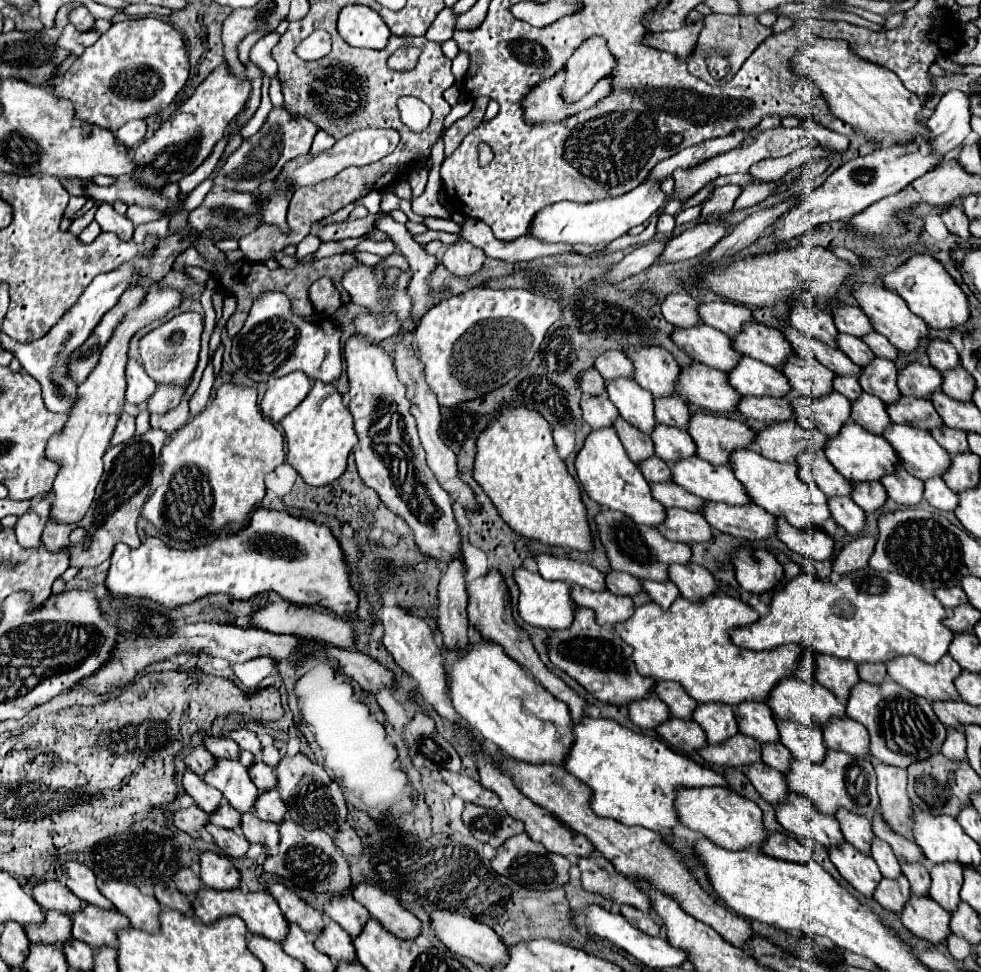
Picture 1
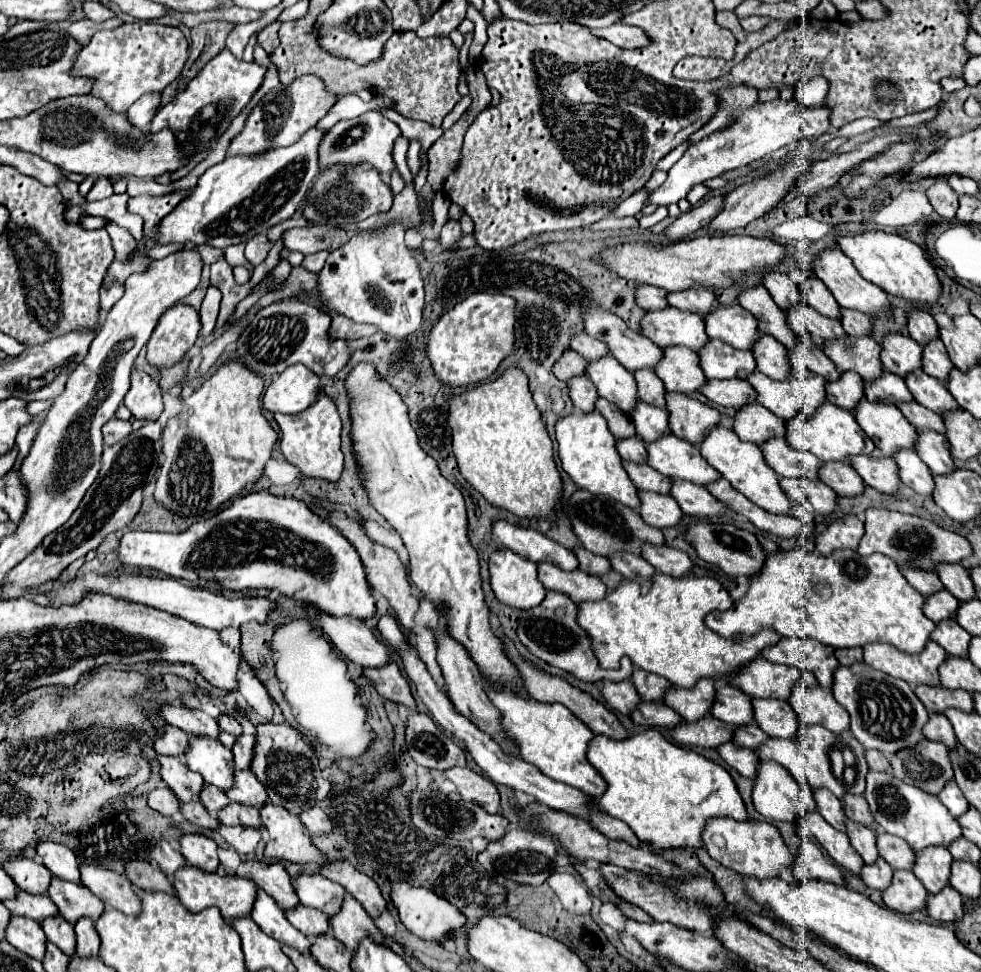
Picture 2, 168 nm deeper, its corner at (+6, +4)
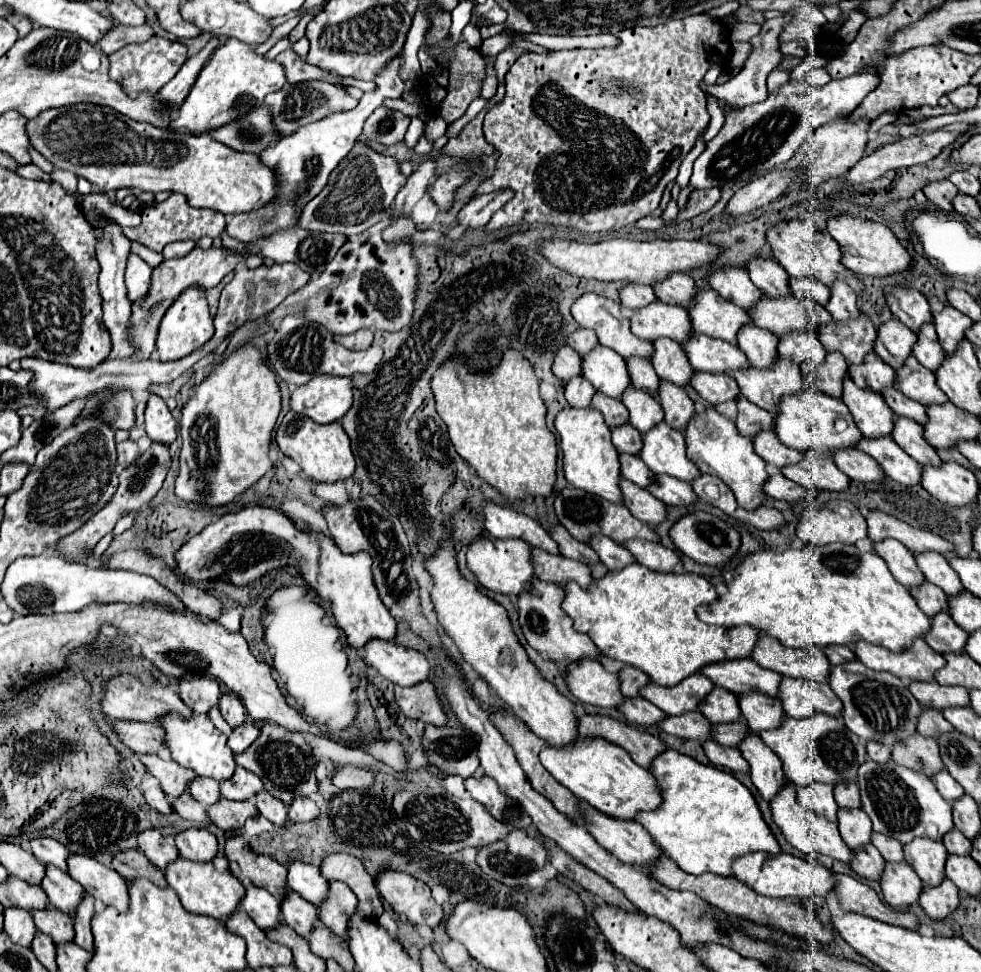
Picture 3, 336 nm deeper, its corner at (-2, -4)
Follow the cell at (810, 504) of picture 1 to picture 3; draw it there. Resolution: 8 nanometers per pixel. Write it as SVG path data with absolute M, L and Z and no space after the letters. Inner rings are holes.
M706 409L694 415L690 425L686 427L686 453L702 473L720 477L734 491L736 501L742 509L754 511L770 501L764 491L764 483L768 481L764 459L756 455L752 441L748 437L742 437L736 425L716 409Z

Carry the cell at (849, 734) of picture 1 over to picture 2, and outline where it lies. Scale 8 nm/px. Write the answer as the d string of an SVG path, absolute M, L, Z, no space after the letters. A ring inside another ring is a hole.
M796 683L788 703L796 711L800 723L808 723L808 725L820 723L832 733L840 733L848 729L850 723L848 711L844 711L844 707L836 703L830 689L822 689L820 685L806 687L806 683Z

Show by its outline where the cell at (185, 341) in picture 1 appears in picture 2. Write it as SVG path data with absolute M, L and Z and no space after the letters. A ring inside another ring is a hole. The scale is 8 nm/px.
M176 303L158 321L148 345L146 359L160 369L180 361L196 343L200 331L200 315L194 307Z

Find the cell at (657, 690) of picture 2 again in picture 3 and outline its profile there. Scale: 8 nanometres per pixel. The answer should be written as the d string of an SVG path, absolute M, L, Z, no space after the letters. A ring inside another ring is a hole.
M626 665L622 671L620 671L620 689L624 693L624 697L640 697L640 689L646 687L650 683L648 675L644 675L644 671L632 667L632 665Z

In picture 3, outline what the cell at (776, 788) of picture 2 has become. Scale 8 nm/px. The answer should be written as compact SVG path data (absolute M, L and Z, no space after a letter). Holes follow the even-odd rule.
M748 735L744 743L738 747L744 755L744 759L750 763L750 779L756 785L758 793L764 801L772 803L774 797L780 793L780 787L784 787L786 775L782 771L782 763L776 753L772 753L768 747L764 747L762 739L756 735Z

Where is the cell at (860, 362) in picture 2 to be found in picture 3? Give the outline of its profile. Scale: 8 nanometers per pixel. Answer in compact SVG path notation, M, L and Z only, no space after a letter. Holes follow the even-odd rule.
M866 315L850 319L850 323L832 321L824 331L818 331L818 339L824 349L842 353L848 365L862 365L864 357L874 351L876 337L876 329Z

